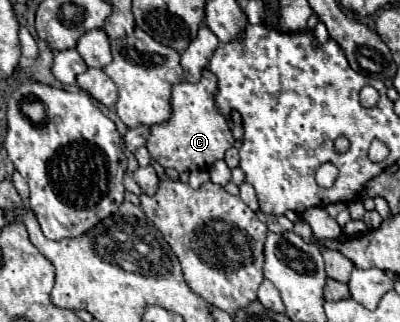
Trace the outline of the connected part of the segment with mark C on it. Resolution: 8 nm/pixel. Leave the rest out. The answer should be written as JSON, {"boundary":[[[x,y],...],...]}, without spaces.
{"boundary":[[[203,70],[199,82],[179,82],[171,90],[171,116],[169,120],[151,126],[151,134],[147,138],[147,150],[151,158],[155,158],[163,168],[175,168],[177,172],[189,170],[207,170],[215,160],[221,160],[225,150],[235,144],[227,120],[215,110],[215,92],[217,78]]]}

